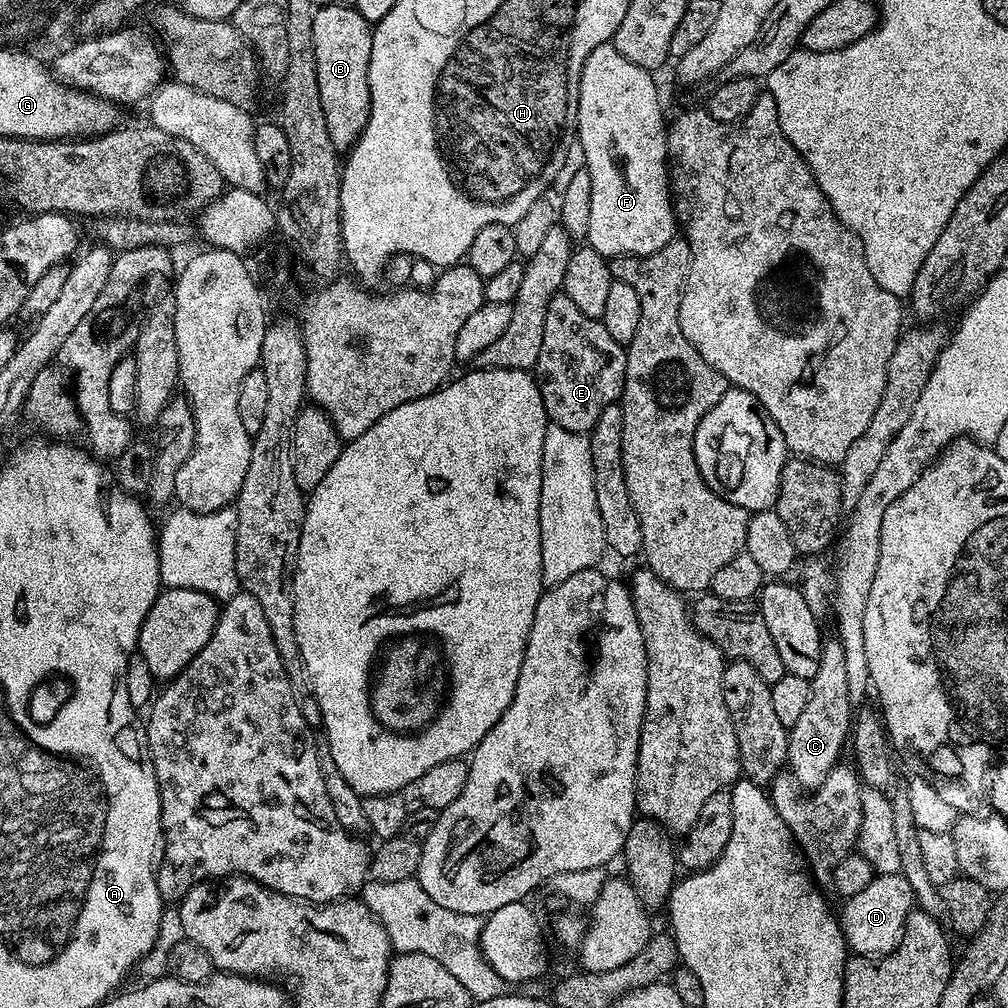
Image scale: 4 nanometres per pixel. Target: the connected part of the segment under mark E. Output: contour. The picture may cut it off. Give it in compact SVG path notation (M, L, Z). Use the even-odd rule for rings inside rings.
M557 294L548 307L546 330L542 334L542 350L538 353L538 362L534 369L536 385L540 387L549 421L571 432L591 432L594 422L598 422L598 414L602 414L606 406L619 401L624 386L627 357L625 345L610 338L610 330L606 330L603 319L595 320L582 314L582 310L578 310L578 306L570 302L570 298Z

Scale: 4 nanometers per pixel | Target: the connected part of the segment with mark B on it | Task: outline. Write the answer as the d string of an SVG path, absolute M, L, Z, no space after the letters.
M355 6L317 7L312 13L314 58L318 66L318 94L322 98L322 114L332 147L347 150L364 133L370 116L370 21L358 14Z

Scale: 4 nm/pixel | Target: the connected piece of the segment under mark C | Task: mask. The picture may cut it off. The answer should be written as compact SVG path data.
M838 638L825 639L818 662L818 674L810 681L810 702L806 711L788 733L788 763L793 778L805 790L815 790L826 782L830 770L841 763L840 751L850 740L854 705L850 698L850 682L846 682L846 650Z

